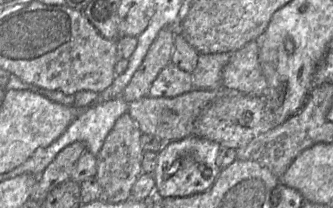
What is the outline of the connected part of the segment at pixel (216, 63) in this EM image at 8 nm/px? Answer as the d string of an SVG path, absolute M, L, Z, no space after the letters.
M230 53L199 54L197 66L192 72L193 89L229 89L222 87L222 72L230 60Z

